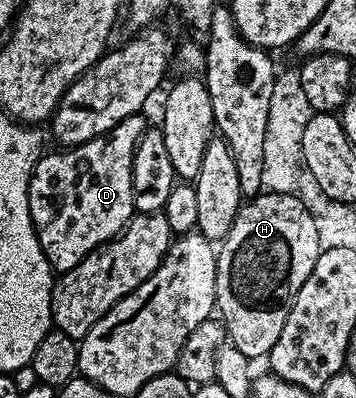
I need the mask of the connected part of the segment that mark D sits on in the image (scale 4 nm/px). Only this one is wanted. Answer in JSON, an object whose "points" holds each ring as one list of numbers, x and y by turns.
{"points":[[138,113,119,121,115,129,78,147,42,154,29,182,29,212,39,245,54,272,70,271,83,257,129,224,135,212,131,197,131,165,147,122]]}

